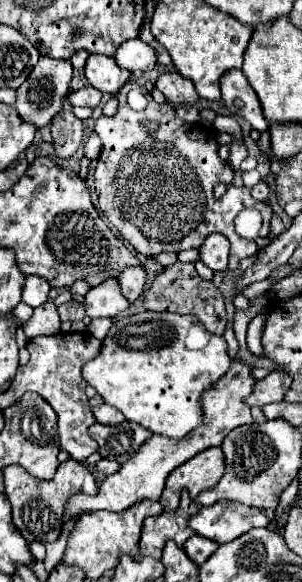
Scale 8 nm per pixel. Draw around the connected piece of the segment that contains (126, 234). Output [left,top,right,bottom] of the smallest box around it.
[95,82,273,270]

